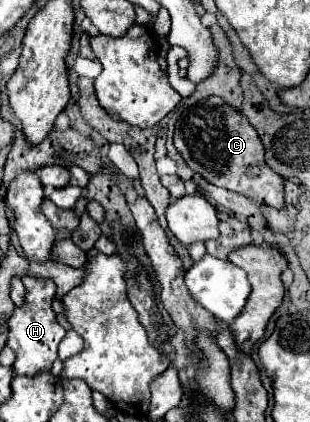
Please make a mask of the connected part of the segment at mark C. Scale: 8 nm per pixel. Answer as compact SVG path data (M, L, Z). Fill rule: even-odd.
M210 96L204 102L188 108L176 122L174 146L186 164L210 184L254 198L266 206L284 208L284 182L276 172L266 168L262 160L264 148L256 130L236 108L228 106L222 98Z

